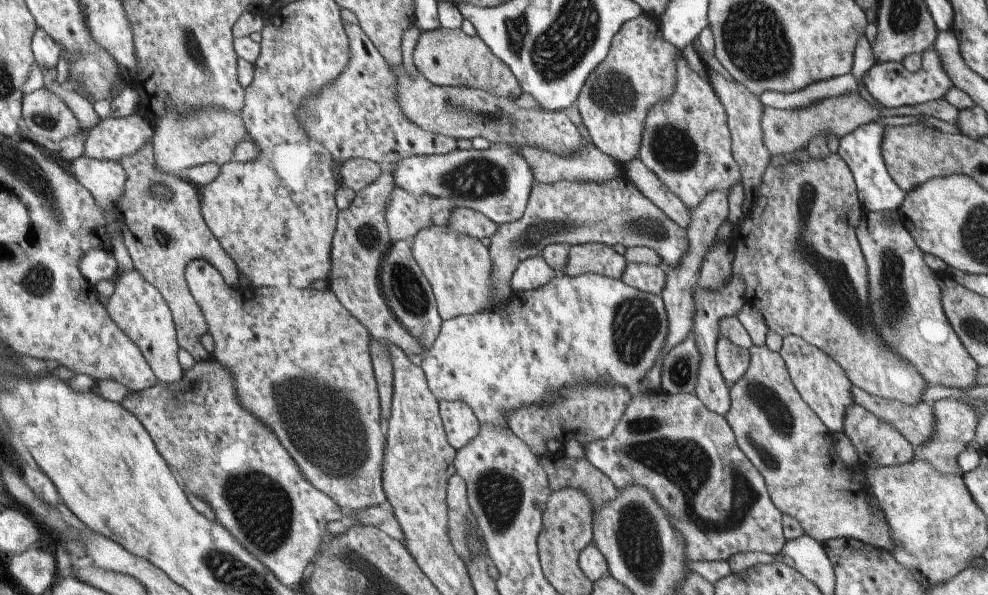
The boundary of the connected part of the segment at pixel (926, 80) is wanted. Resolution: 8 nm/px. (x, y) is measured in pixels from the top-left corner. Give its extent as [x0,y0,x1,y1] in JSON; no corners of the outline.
[861,48,955,108]

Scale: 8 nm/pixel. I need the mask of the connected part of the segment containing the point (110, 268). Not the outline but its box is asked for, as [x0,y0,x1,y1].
[77,248,118,285]

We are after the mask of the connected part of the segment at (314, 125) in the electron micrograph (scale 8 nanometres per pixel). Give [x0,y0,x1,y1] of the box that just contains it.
[295,24,457,167]

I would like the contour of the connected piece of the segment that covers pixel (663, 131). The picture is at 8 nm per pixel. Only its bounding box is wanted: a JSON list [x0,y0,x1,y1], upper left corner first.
[638,57,741,209]

